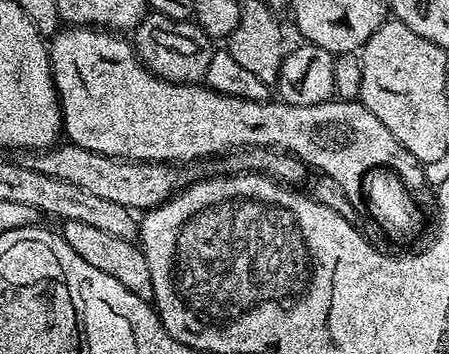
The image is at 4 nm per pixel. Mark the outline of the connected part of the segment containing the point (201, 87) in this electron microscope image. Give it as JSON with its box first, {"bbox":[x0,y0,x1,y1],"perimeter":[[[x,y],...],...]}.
{"bbox":[48,26,418,207],"perimeter":[[[74,26],[62,28],[53,35],[48,43],[49,63],[53,69],[53,83],[57,89],[57,98],[61,101],[61,120],[63,123],[63,134],[72,145],[79,148],[87,148],[91,152],[99,152],[108,158],[119,158],[126,162],[167,162],[170,164],[186,164],[185,162],[193,162],[196,158],[209,158],[212,154],[228,155],[230,152],[244,150],[246,148],[272,148],[278,152],[286,154],[294,154],[306,167],[315,168],[314,171],[331,176],[332,179],[340,183],[340,187],[347,192],[347,197],[351,200],[351,204],[360,207],[361,201],[361,185],[365,182],[365,173],[373,170],[376,166],[390,166],[394,170],[394,175],[401,176],[404,170],[418,169],[418,162],[415,156],[411,156],[411,152],[407,152],[407,148],[403,148],[403,144],[399,144],[399,140],[395,140],[395,136],[391,136],[391,132],[387,132],[387,128],[383,128],[383,120],[379,120],[379,116],[375,116],[366,108],[361,101],[342,102],[340,100],[330,100],[323,104],[311,104],[310,106],[289,106],[280,100],[270,100],[267,102],[252,102],[251,100],[243,100],[242,98],[232,98],[226,94],[220,94],[214,90],[210,90],[204,84],[186,84],[183,82],[170,82],[168,77],[152,74],[145,65],[137,58],[137,52],[133,48],[132,41],[128,37],[118,36],[116,33],[110,32],[105,28],[94,28],[92,26]]]}

